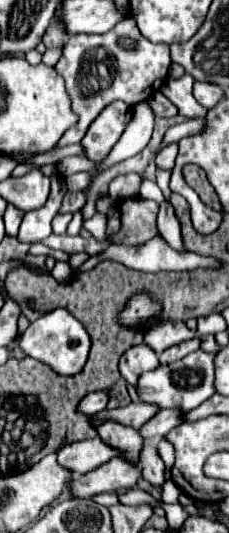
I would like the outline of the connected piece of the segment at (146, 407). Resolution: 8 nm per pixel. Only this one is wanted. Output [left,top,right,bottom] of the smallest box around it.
[91,401,159,429]

